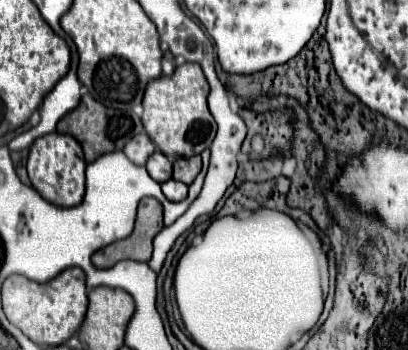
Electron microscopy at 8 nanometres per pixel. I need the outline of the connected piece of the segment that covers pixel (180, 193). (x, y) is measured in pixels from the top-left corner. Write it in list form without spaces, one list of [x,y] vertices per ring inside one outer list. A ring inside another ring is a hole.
[[[173,178],[167,180],[167,182],[163,182],[161,188],[163,188],[163,194],[167,196],[167,200],[173,200],[173,202],[183,200],[187,196],[187,186],[183,182],[173,180]]]

